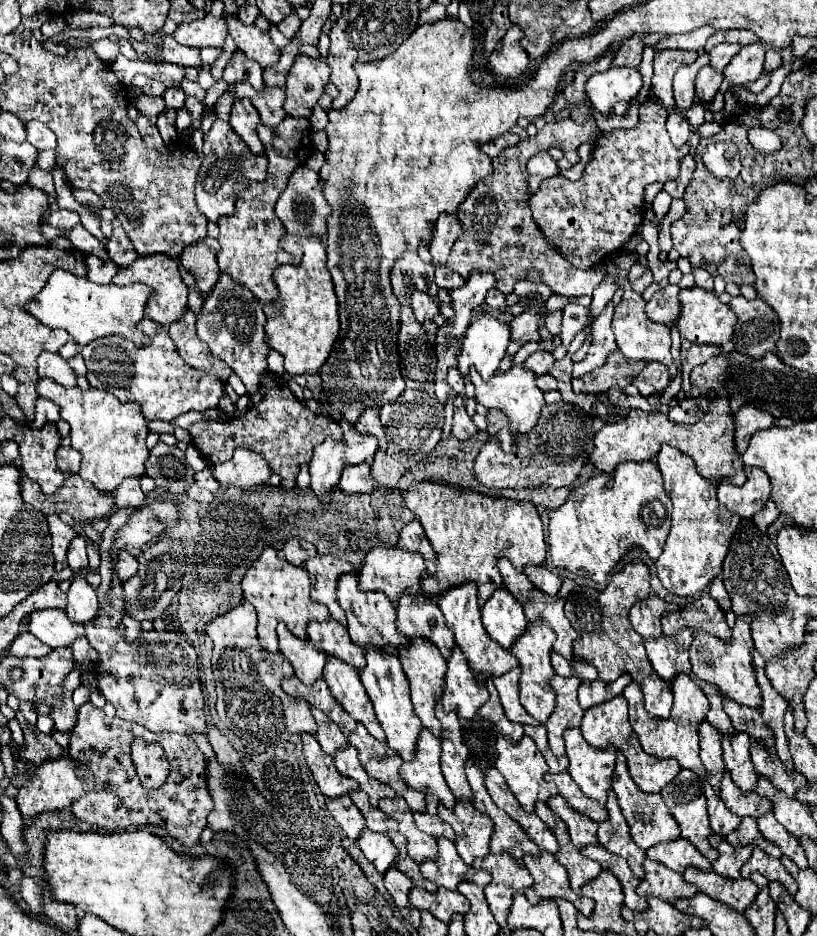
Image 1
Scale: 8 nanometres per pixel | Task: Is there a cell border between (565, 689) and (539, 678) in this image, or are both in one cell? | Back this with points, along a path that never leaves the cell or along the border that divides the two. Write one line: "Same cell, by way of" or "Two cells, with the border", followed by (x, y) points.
Two cells, with the border (546, 725), (548, 718), (554, 713), (554, 710), (556, 709), (556, 693), (551, 685), (551, 679), (553, 678), (553, 675), (555, 675)

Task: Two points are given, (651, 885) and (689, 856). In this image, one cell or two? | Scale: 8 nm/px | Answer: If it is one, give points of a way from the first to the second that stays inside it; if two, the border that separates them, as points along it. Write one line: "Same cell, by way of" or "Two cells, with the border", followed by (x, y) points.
Two cells, with the border (647, 859), (660, 863), (665, 867), (671, 868), (674, 872), (683, 875)

